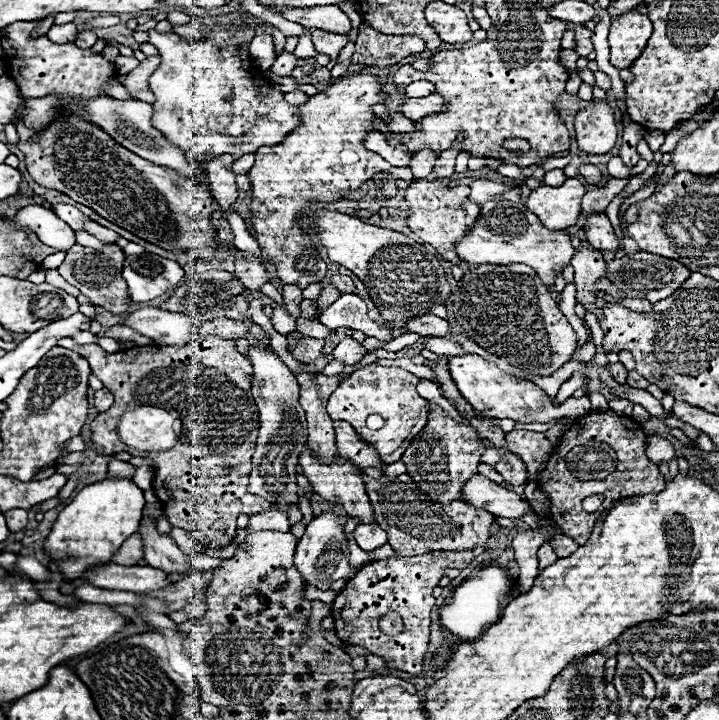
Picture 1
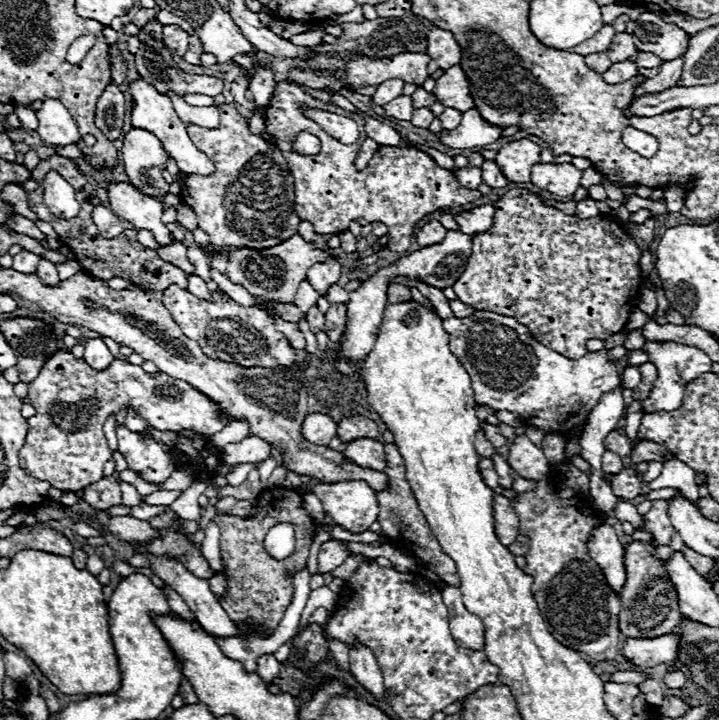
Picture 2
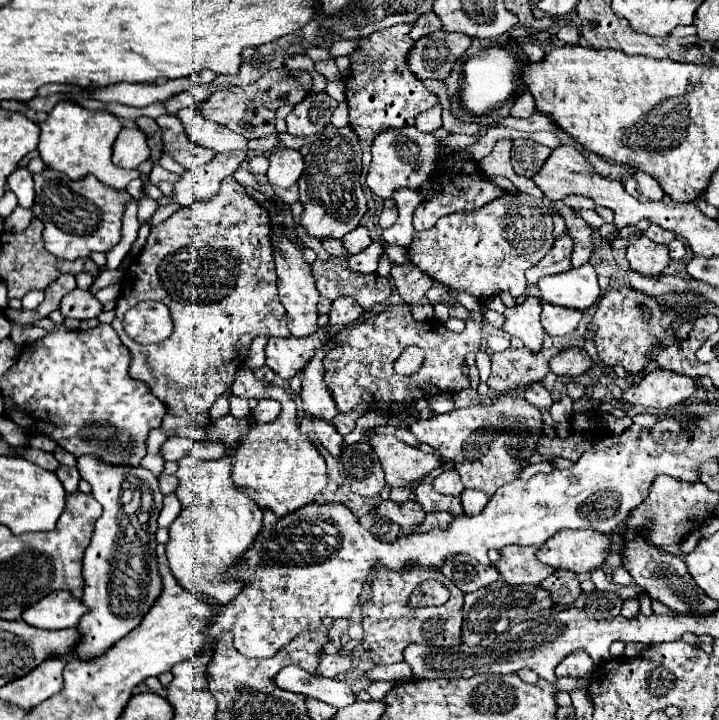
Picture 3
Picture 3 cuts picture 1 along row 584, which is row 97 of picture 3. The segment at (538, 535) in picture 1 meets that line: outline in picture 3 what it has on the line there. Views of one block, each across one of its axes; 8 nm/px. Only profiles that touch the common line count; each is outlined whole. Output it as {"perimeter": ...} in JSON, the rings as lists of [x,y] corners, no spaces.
{"perimeter":[[[524,92],[522,96],[516,98],[514,106],[510,108],[510,116],[514,118],[528,118],[534,114],[534,98],[530,92]]]}

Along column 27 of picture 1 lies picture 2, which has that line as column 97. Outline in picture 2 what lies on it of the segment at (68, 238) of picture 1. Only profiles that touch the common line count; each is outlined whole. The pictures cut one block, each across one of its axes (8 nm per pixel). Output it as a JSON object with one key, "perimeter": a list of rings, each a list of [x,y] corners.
{"perimeter":[[[96,206],[92,212],[92,220],[104,238],[116,238],[124,232],[120,218],[106,206]]]}

